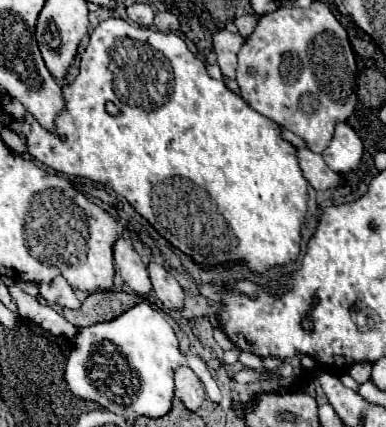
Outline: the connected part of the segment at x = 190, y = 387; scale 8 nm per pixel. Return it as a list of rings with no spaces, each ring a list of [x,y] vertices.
[[[179,367],[175,371],[175,397],[179,397],[189,411],[197,411],[205,401],[203,383],[189,367]]]

